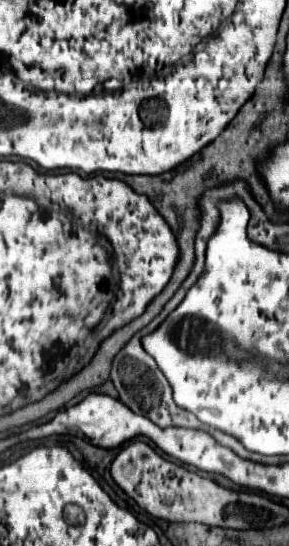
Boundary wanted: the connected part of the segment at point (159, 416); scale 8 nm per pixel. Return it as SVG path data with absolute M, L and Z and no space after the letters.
M143 333L133 335L131 341L127 341L127 345L111 361L109 377L119 393L119 399L133 411L135 411L135 407L143 407L145 415L159 427L185 427L185 429L205 429L207 431L207 427L203 427L203 423L199 423L195 419L195 415L191 415L189 411L183 411L181 407L175 407L175 403L171 399L171 387L167 383L167 379L163 379L155 361L143 351L143 347L139 343L141 337L143 337Z

